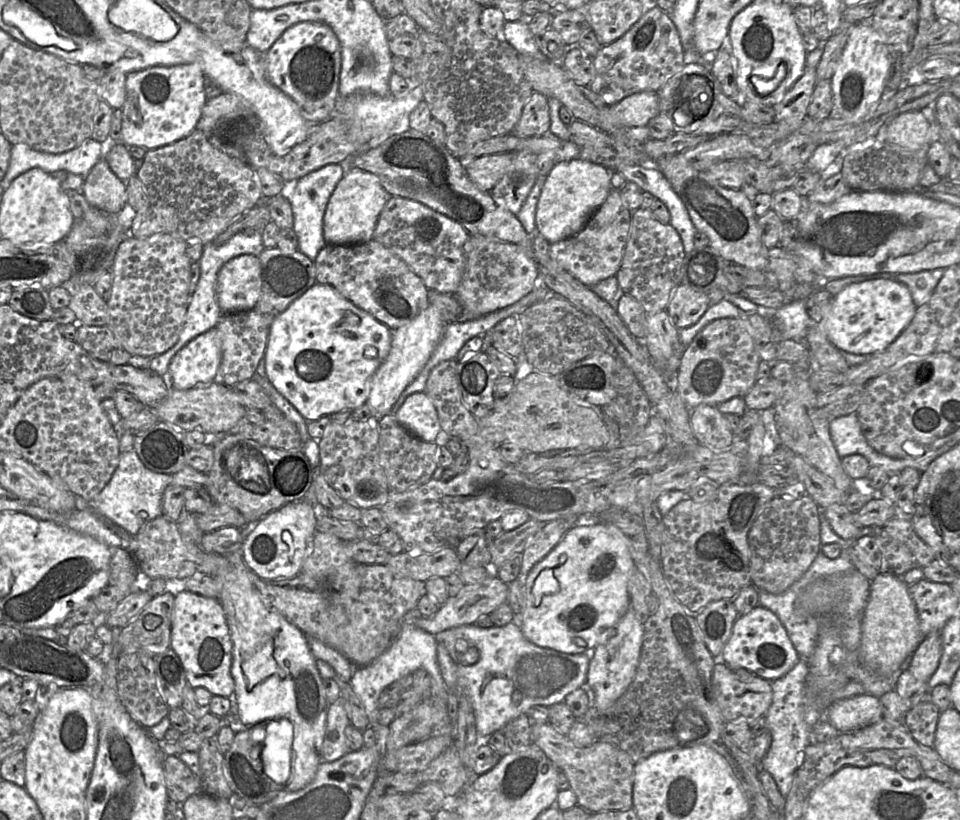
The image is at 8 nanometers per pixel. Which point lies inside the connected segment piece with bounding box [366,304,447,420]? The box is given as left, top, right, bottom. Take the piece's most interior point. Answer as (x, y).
(412, 344)

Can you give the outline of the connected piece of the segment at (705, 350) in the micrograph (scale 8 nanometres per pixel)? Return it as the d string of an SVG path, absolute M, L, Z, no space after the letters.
M747 319L713 320L682 351L677 393L690 410L699 405L716 406L733 397L744 397L756 383L760 361Z

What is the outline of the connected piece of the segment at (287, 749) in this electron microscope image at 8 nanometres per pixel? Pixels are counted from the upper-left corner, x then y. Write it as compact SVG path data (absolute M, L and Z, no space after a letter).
M285 718L267 723L260 759L264 772L277 784L285 785L291 772L293 725Z

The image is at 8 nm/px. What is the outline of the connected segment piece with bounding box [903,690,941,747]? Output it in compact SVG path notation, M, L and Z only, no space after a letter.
M927 690L903 717L903 724L920 744L934 747L935 731L940 711Z

